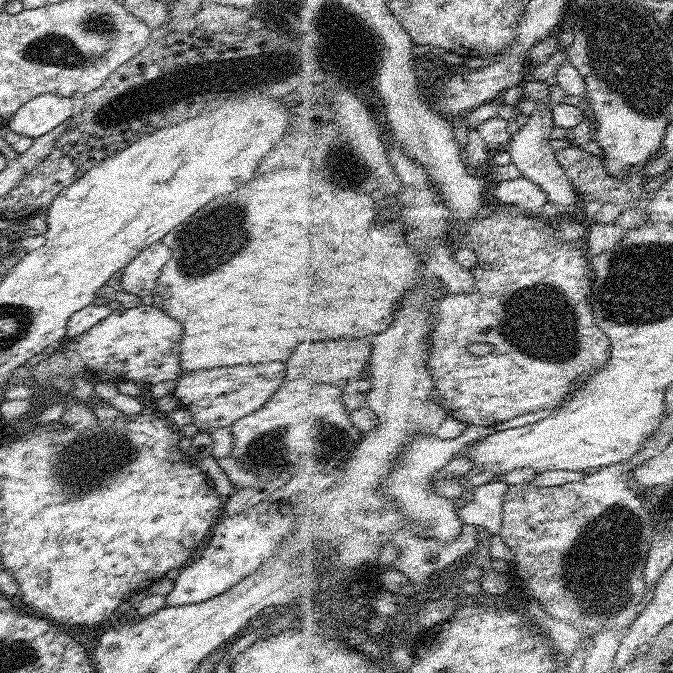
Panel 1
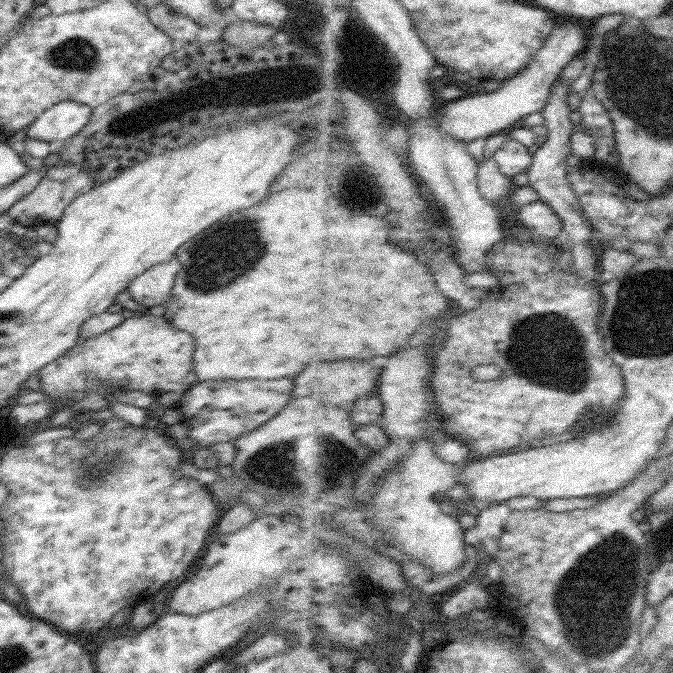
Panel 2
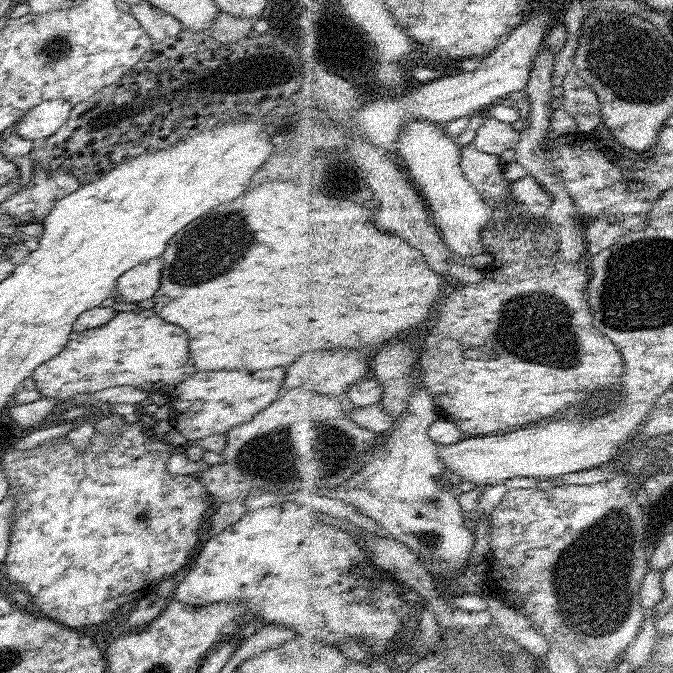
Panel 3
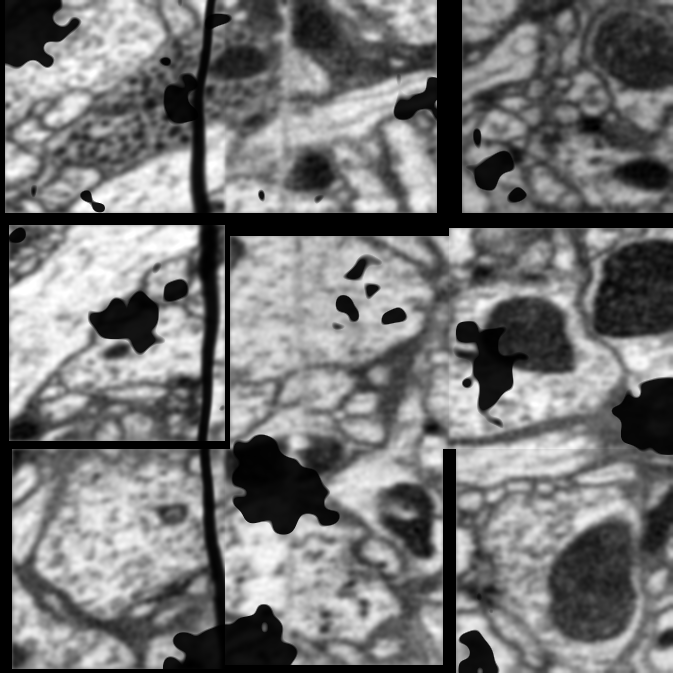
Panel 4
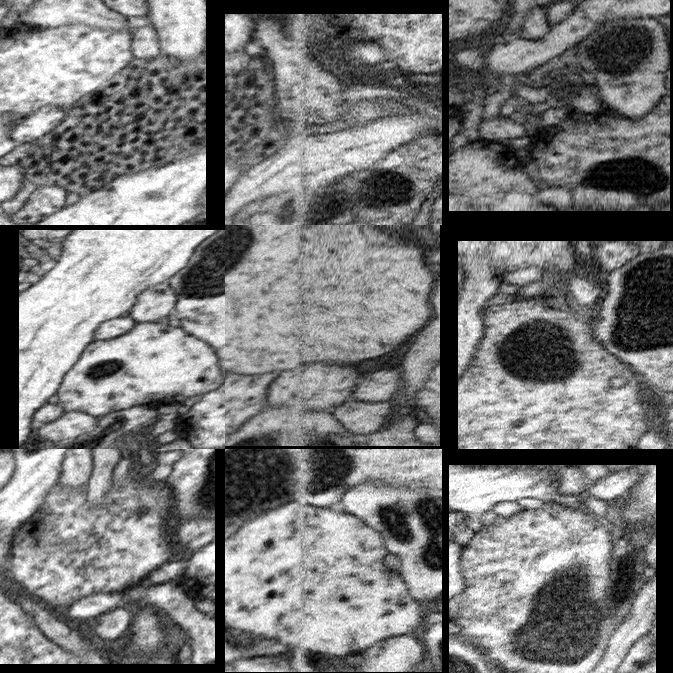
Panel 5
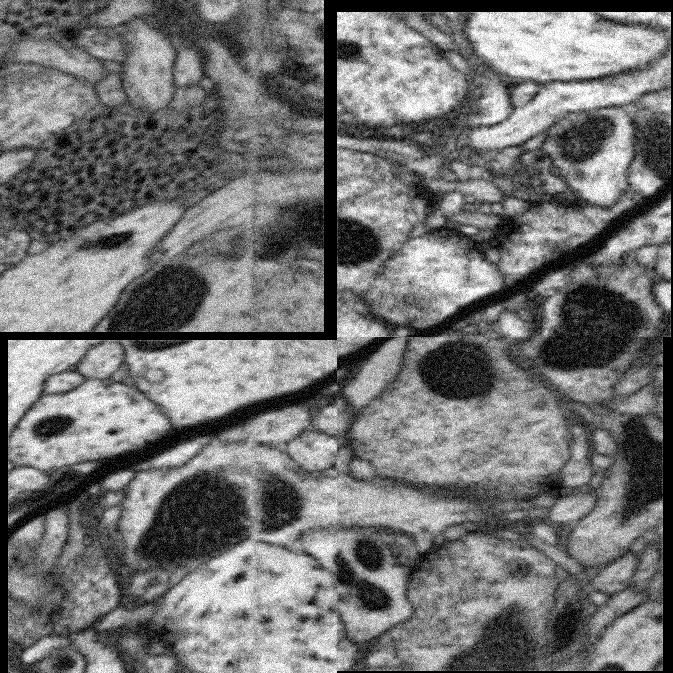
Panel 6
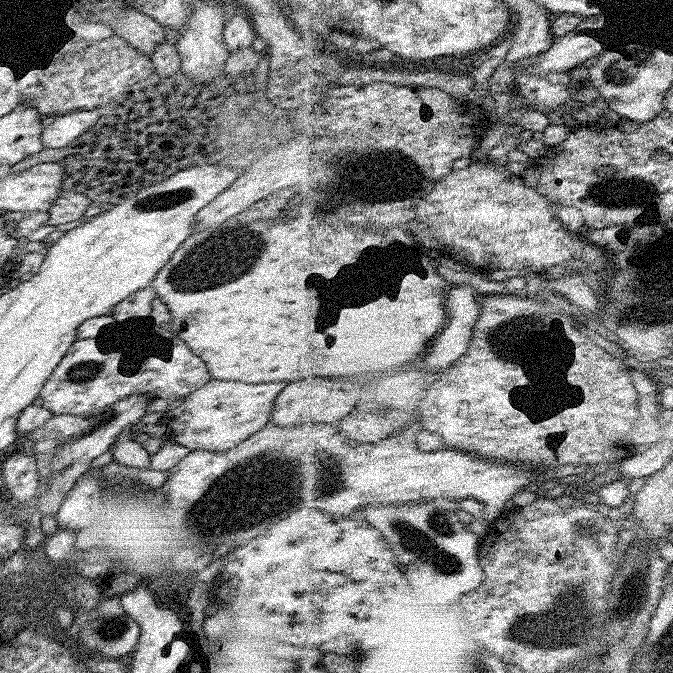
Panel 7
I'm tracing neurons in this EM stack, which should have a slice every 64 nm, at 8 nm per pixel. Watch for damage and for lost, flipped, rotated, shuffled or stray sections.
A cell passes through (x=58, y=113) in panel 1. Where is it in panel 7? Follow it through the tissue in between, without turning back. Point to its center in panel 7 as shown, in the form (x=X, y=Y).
(x=68, y=128)

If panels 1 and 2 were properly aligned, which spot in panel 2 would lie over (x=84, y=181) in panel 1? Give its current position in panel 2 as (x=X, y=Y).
(x=100, y=187)

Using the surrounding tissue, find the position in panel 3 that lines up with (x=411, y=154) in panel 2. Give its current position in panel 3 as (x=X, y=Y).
(x=394, y=135)

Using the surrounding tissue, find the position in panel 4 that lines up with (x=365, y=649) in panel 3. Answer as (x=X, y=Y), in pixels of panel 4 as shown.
(x=345, y=641)

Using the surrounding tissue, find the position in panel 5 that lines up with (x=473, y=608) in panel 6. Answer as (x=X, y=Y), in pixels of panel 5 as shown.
(x=526, y=584)

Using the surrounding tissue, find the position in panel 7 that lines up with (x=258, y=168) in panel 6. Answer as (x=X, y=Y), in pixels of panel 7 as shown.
(x=313, y=123)

